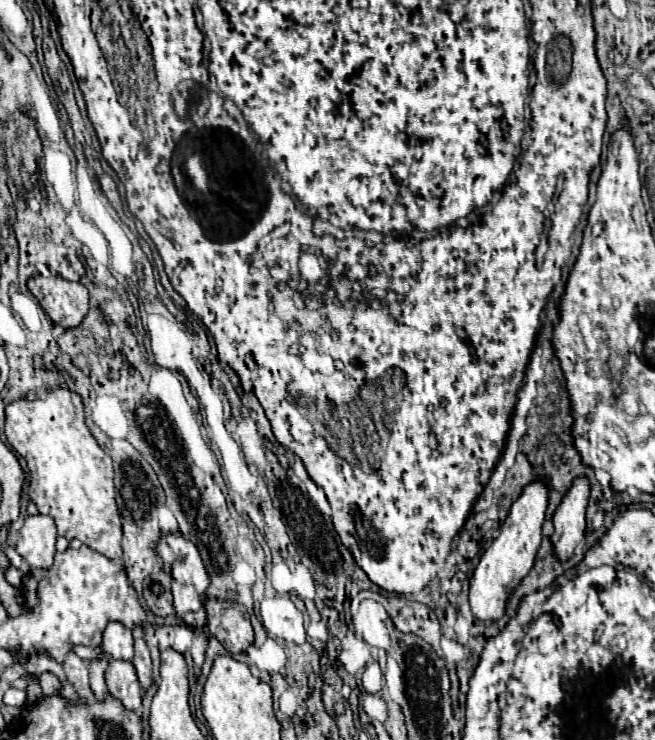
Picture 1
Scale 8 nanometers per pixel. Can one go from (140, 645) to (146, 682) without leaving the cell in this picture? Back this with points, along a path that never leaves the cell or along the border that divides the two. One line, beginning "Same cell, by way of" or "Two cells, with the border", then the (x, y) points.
Same cell, by way of (139, 662)

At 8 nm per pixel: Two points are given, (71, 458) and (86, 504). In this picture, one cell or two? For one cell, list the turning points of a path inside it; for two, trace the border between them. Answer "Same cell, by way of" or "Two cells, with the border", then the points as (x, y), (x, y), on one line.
Same cell, by way of (82, 499)

